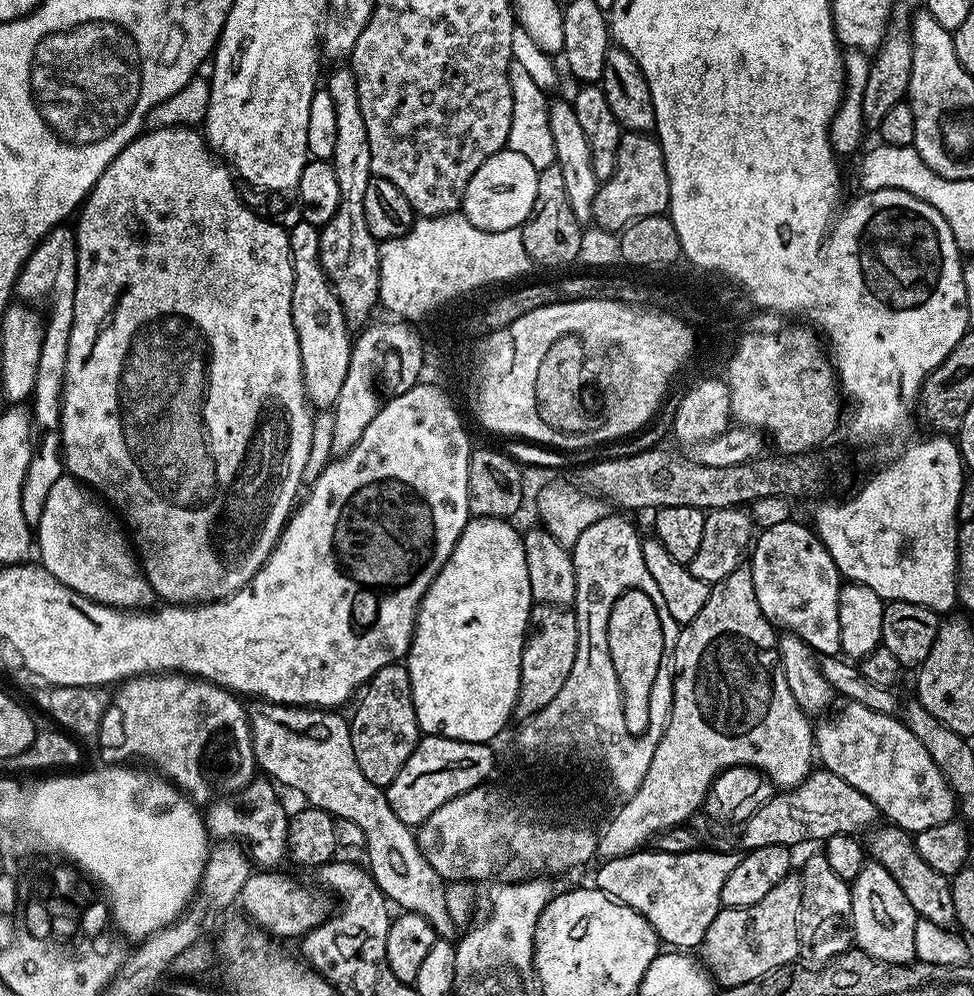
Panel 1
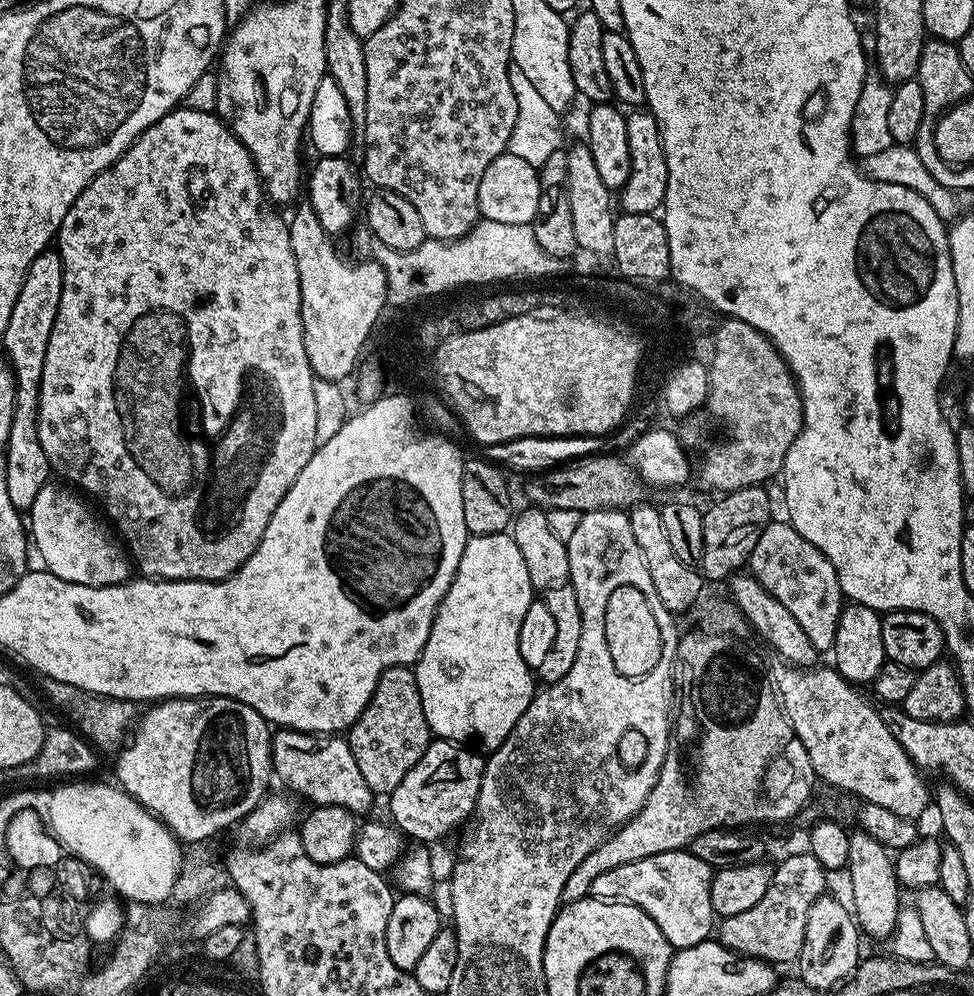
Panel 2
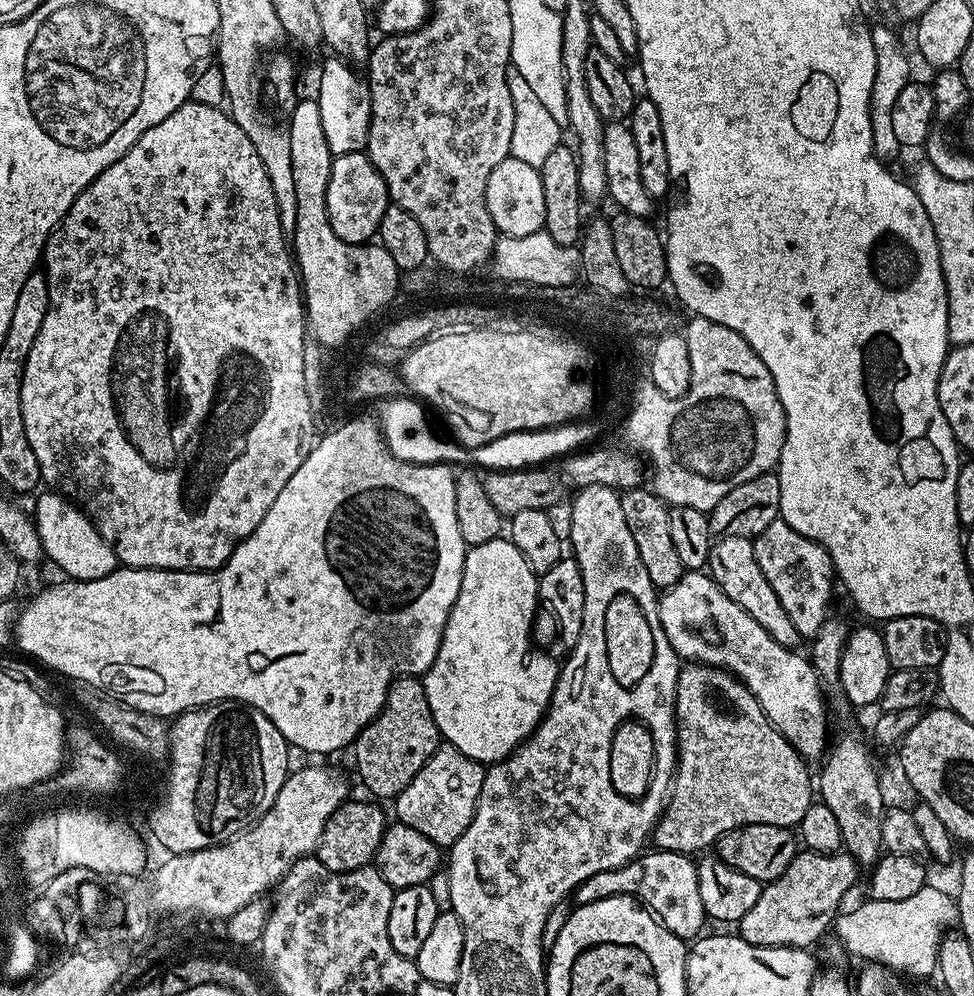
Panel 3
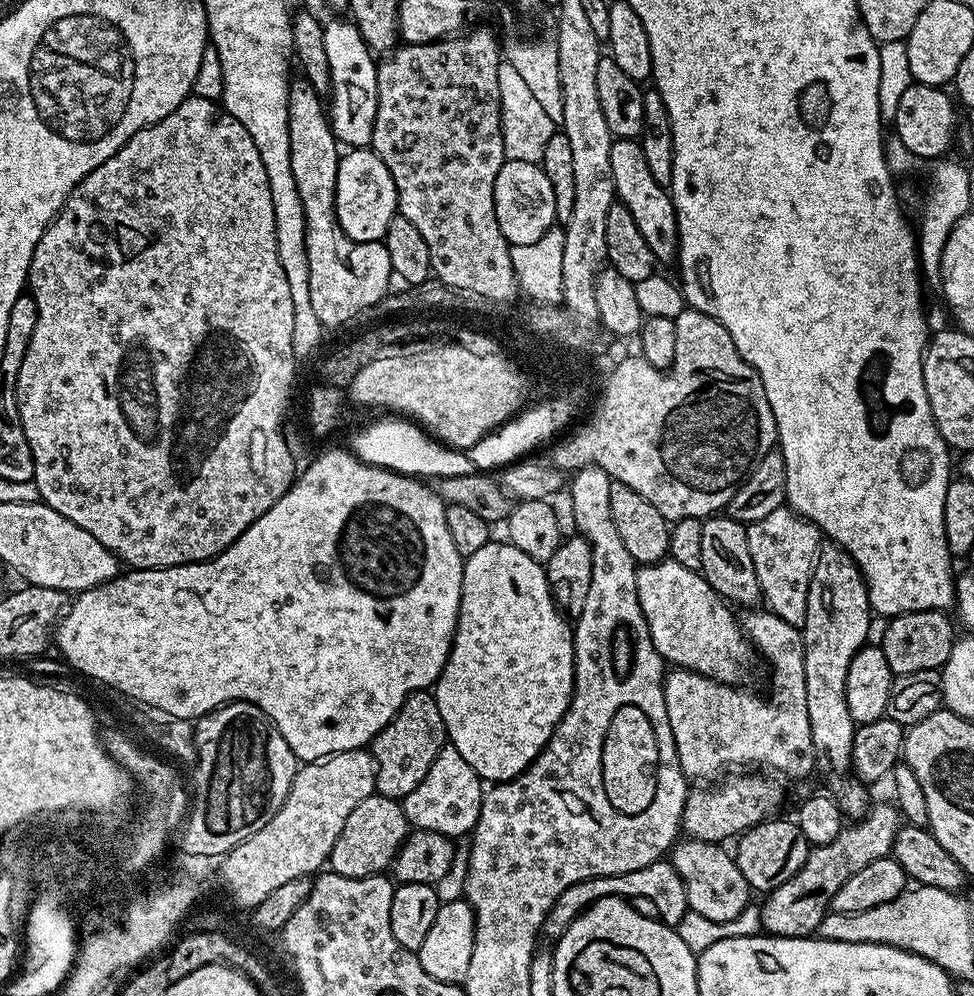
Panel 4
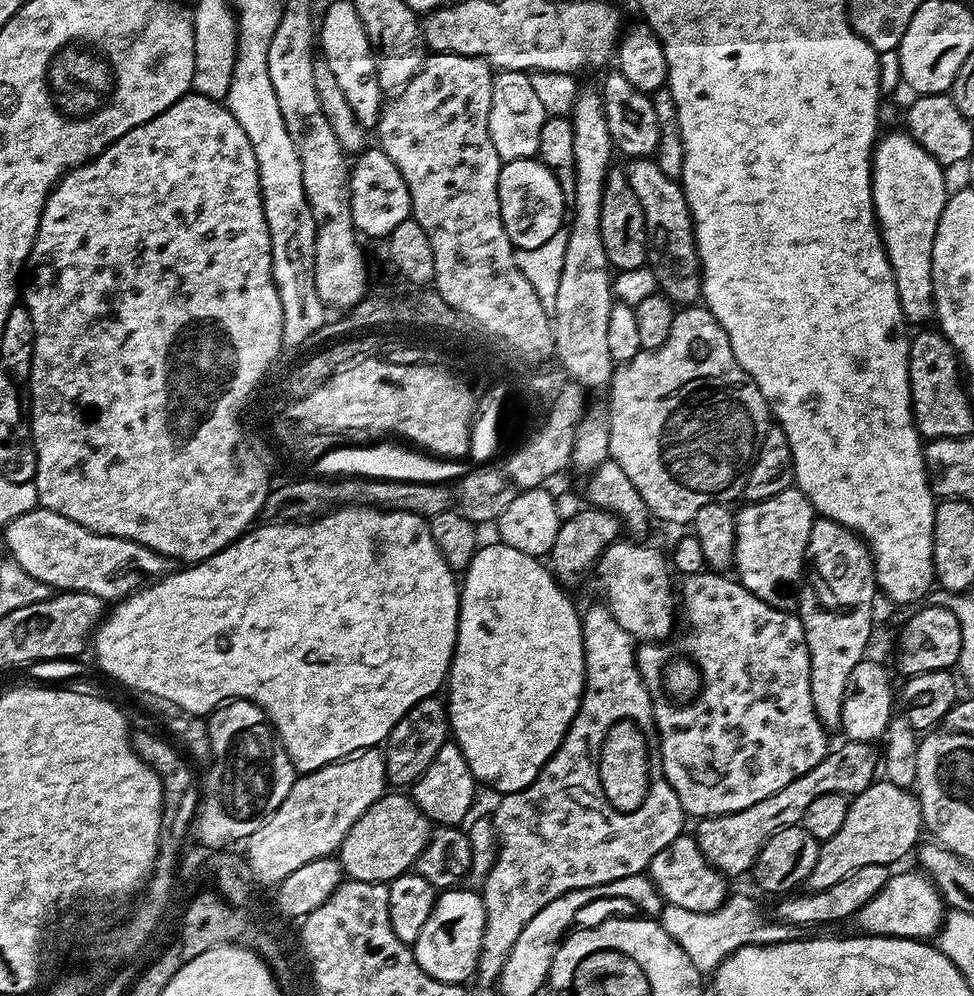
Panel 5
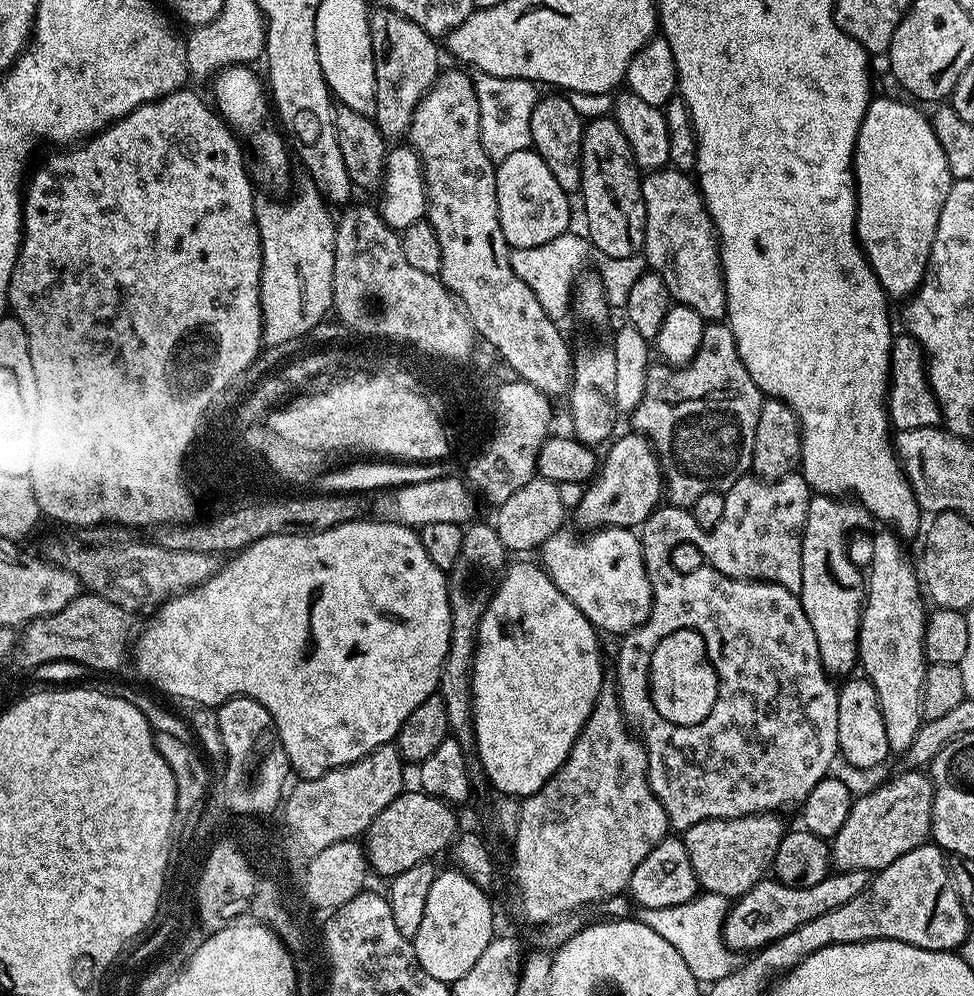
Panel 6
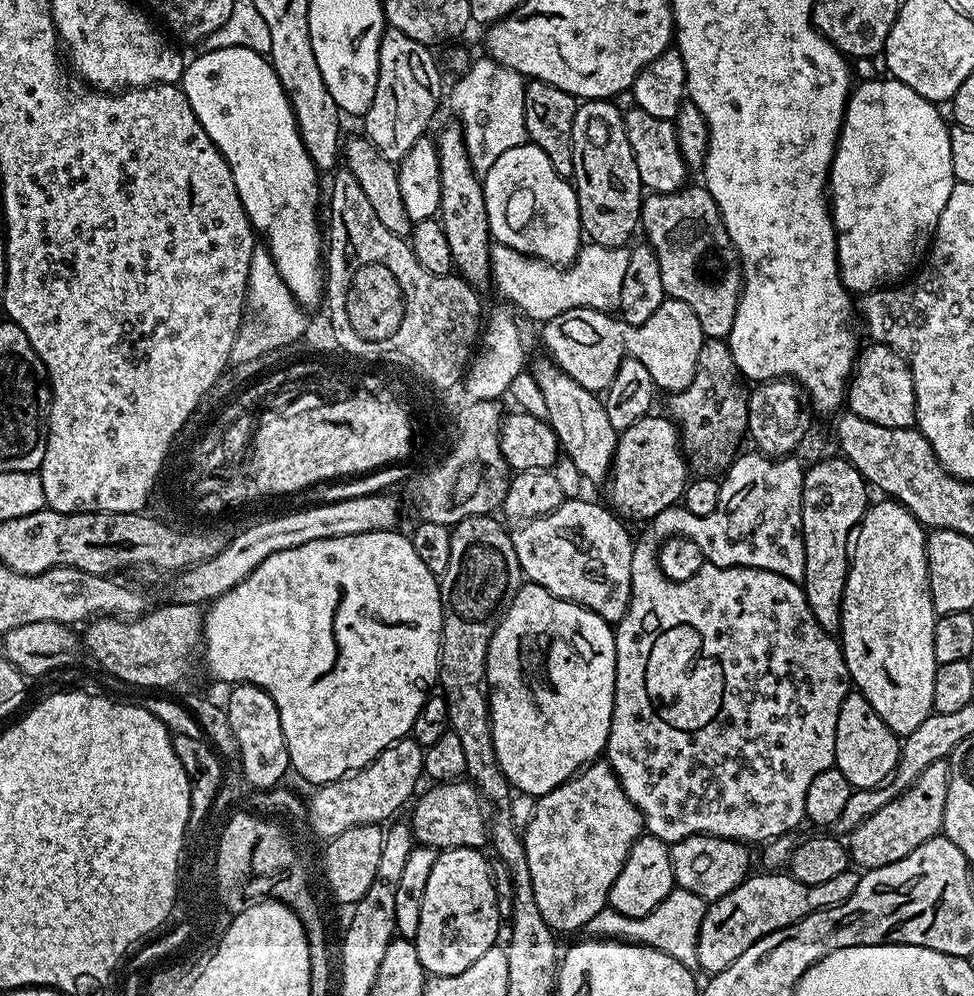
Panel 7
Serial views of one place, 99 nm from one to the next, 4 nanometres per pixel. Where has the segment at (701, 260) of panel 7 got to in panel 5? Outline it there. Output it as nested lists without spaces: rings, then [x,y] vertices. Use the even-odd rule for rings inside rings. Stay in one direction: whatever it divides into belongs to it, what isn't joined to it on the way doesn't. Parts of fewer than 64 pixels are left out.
[[[632,158],[627,161],[628,181],[634,190],[638,202],[642,202],[642,214],[646,218],[648,231],[648,264],[656,275],[659,291],[676,306],[692,306],[701,299],[700,295],[700,259],[696,253],[696,235],[692,229],[692,215],[686,202],[686,194],[679,180],[666,178],[661,168],[652,158]]]

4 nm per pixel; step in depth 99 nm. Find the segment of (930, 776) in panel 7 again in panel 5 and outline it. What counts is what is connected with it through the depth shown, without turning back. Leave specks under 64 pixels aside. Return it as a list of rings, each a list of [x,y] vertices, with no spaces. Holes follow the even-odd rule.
[[[883,778],[877,779],[866,790],[851,797],[842,830],[821,843],[818,862],[814,862],[814,870],[810,870],[806,881],[807,891],[821,892],[835,886],[842,878],[854,874],[854,870],[862,870],[862,866],[895,866],[921,843],[920,831],[923,833],[925,828],[926,821],[915,791],[894,786]]]

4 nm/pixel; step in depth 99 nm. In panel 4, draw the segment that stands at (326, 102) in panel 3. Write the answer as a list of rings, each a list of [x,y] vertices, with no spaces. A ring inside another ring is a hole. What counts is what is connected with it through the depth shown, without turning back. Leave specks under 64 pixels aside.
[[[332,19],[336,20],[324,24],[326,55],[330,61],[332,75],[330,97],[332,132],[341,145],[348,148],[366,148],[372,142],[374,118],[378,110],[378,74],[376,73],[378,60],[351,19]]]

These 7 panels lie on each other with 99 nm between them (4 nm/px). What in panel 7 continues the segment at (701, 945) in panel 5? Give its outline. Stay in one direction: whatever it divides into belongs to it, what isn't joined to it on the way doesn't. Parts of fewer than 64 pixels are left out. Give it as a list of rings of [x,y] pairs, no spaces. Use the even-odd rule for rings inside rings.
[[[675,888],[648,915],[640,919],[618,914],[613,908],[605,907],[590,920],[587,933],[596,938],[622,939],[626,942],[644,944],[650,948],[670,954],[687,968],[695,969],[697,962],[697,940],[701,920],[705,916],[707,901],[688,890]]]

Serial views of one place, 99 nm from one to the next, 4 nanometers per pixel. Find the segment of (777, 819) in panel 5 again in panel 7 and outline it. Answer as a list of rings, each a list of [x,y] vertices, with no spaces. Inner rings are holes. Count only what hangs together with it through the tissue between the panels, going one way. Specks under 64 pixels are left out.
[[[691,836],[682,838],[668,849],[674,870],[676,888],[688,890],[698,898],[711,902],[730,894],[750,875],[748,867],[754,864],[749,845],[739,840],[727,840],[717,836]]]

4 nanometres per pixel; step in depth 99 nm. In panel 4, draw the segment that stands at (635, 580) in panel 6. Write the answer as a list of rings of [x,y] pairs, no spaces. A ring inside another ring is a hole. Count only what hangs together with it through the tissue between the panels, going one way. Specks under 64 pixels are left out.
[[[671,558],[656,564],[645,564],[637,571],[638,602],[648,623],[652,644],[657,654],[669,665],[688,668],[693,674],[708,676],[720,684],[739,685],[752,672],[752,663],[758,660],[758,653],[748,639],[738,616],[731,612],[729,601],[712,589],[700,572],[690,570]]]

